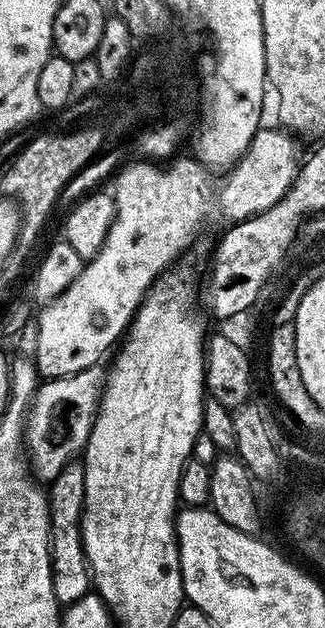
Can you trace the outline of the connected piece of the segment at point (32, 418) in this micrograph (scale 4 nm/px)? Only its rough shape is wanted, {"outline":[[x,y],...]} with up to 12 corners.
{"outline":[[105,372],[39,384],[23,426],[36,481],[86,448]]}

